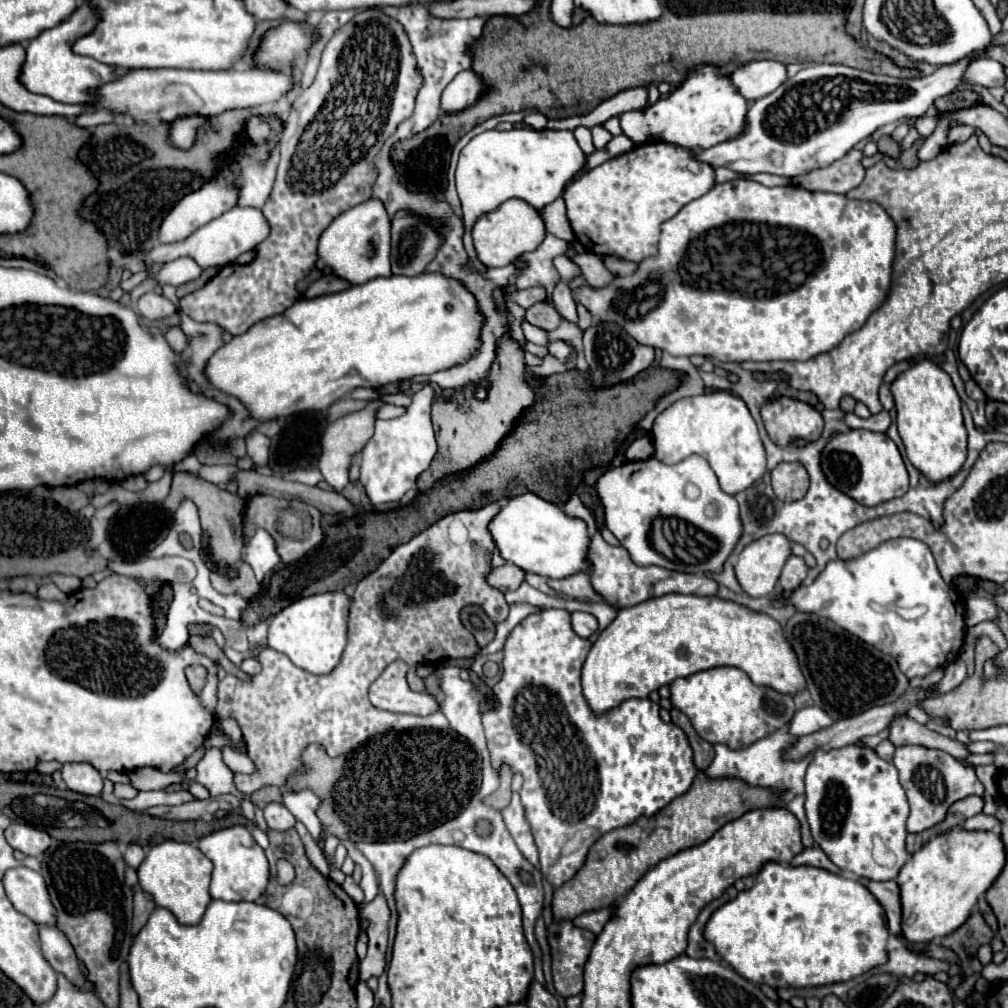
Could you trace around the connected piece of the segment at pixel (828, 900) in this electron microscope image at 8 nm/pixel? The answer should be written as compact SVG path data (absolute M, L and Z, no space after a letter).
M769 862L757 874L757 882L755 882L753 890L739 892L739 896L735 900L723 904L719 910L713 912L713 916L709 918L709 922L705 926L705 938L715 944L717 952L721 954L721 958L731 968L735 968L743 978L747 978L755 984L769 984L771 988L805 988L805 986L813 988L813 986L833 984L833 982L845 982L845 980L851 980L855 976L861 976L861 974L869 972L875 966L885 964L887 962L887 948L885 946L887 946L887 938L889 938L889 928L887 928L883 906L875 900L875 896L867 890L867 886L863 882L849 880L849 878L843 878L839 874L831 874L827 870L813 868L813 866L789 866L789 864Z

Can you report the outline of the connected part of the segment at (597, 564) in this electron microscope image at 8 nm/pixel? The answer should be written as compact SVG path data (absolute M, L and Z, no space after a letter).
M599 532L591 538L589 562L593 564L593 568L589 572L593 588L605 598L605 602L619 606L619 608L635 606L635 604L645 602L649 598L657 598L657 596L671 594L671 592L697 594L697 596L715 596L717 594L717 582L707 578L705 574L699 576L699 574L673 572L673 570L667 570L661 566L637 566L623 546L609 546L601 538Z

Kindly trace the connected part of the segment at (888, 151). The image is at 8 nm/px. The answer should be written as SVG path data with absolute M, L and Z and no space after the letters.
M889 136L887 138L881 138L879 140L879 152L893 158L893 160L899 160L899 154L901 154L901 148L897 142L893 142Z

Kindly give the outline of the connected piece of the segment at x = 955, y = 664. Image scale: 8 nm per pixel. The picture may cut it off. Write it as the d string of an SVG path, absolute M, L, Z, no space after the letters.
M961 658L953 660L947 668L945 668L945 676L941 680L941 694L953 690L955 686L959 686L963 680L967 678L967 668L965 662L961 662Z

